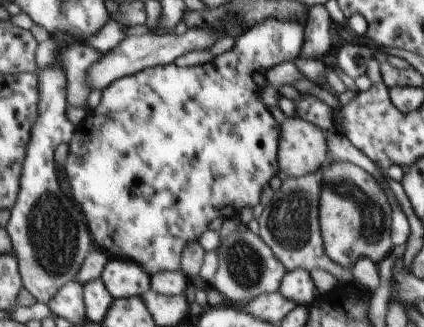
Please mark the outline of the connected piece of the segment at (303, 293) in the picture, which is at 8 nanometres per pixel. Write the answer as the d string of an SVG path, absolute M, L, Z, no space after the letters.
M303 269L286 272L278 292L293 301L296 306L308 308L315 302L315 297L318 295L312 276Z

